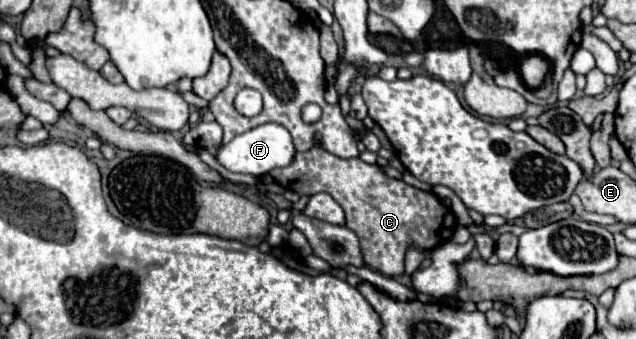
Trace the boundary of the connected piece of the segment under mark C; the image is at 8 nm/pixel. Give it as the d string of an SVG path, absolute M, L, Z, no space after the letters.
M315 135L309 151L297 153L289 167L269 171L269 177L301 197L309 197L319 191L329 193L345 211L345 225L357 233L365 263L387 277L403 275L405 253L411 247L419 251L433 251L447 243L457 229L457 217L441 199L437 199L435 193L415 189L401 179L393 179L379 165L369 165L359 157L341 159L325 151L321 147L321 135Z

